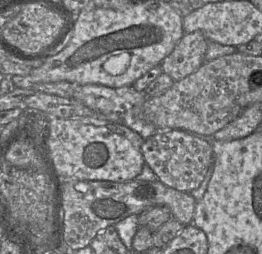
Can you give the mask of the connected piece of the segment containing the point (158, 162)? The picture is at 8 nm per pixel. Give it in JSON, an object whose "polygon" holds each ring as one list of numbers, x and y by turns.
{"polygon":[[158,130,144,140,141,152,154,174,164,185,181,192,189,193,202,183,214,153,211,143,183,130]]}

